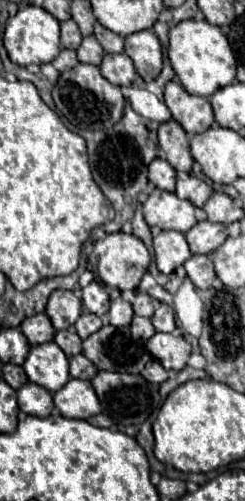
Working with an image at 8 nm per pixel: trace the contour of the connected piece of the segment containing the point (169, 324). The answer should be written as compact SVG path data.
M160 303L154 317L152 317L152 323L154 323L156 331L164 331L164 333L176 331L176 319L174 319L172 307L166 303Z

